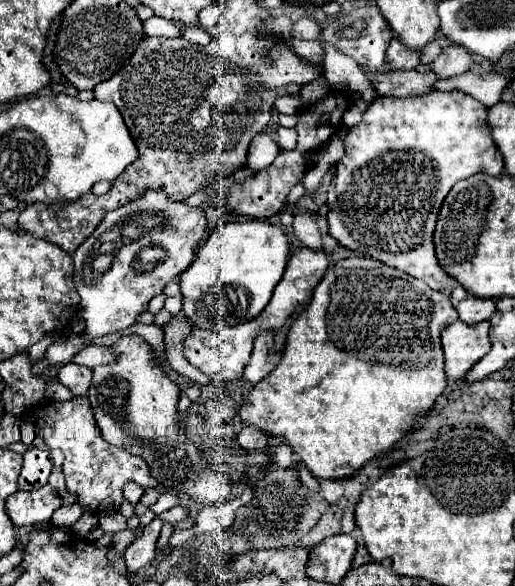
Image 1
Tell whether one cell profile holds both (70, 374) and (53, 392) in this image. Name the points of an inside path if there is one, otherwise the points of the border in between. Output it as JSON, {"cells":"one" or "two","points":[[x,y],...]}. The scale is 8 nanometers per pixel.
{"cells":"two","points":[[56,379],[67,387],[74,396]]}

